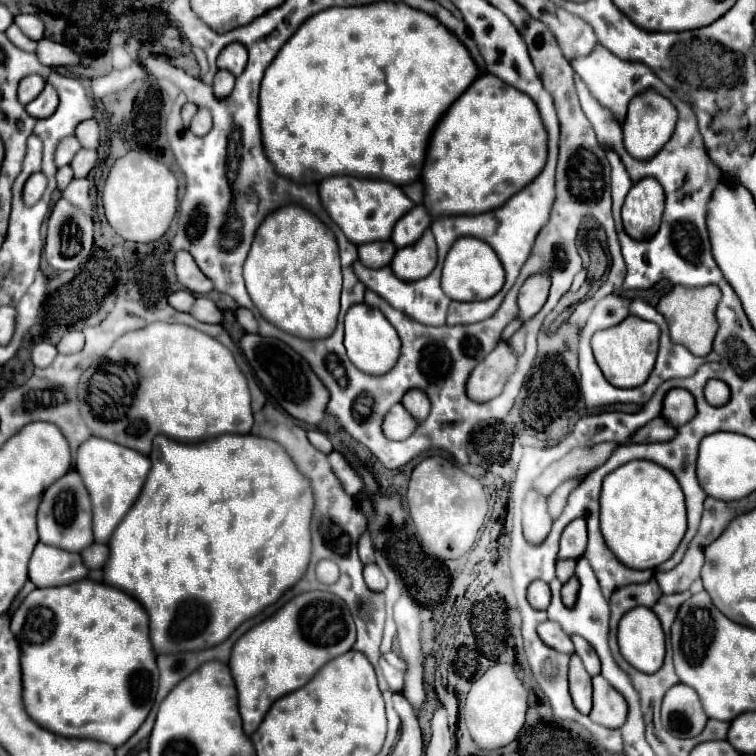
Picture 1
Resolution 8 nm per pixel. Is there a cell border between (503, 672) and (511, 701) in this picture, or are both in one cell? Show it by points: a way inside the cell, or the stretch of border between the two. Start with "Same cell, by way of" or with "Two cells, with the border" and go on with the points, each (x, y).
Same cell, by way of (504, 687)

